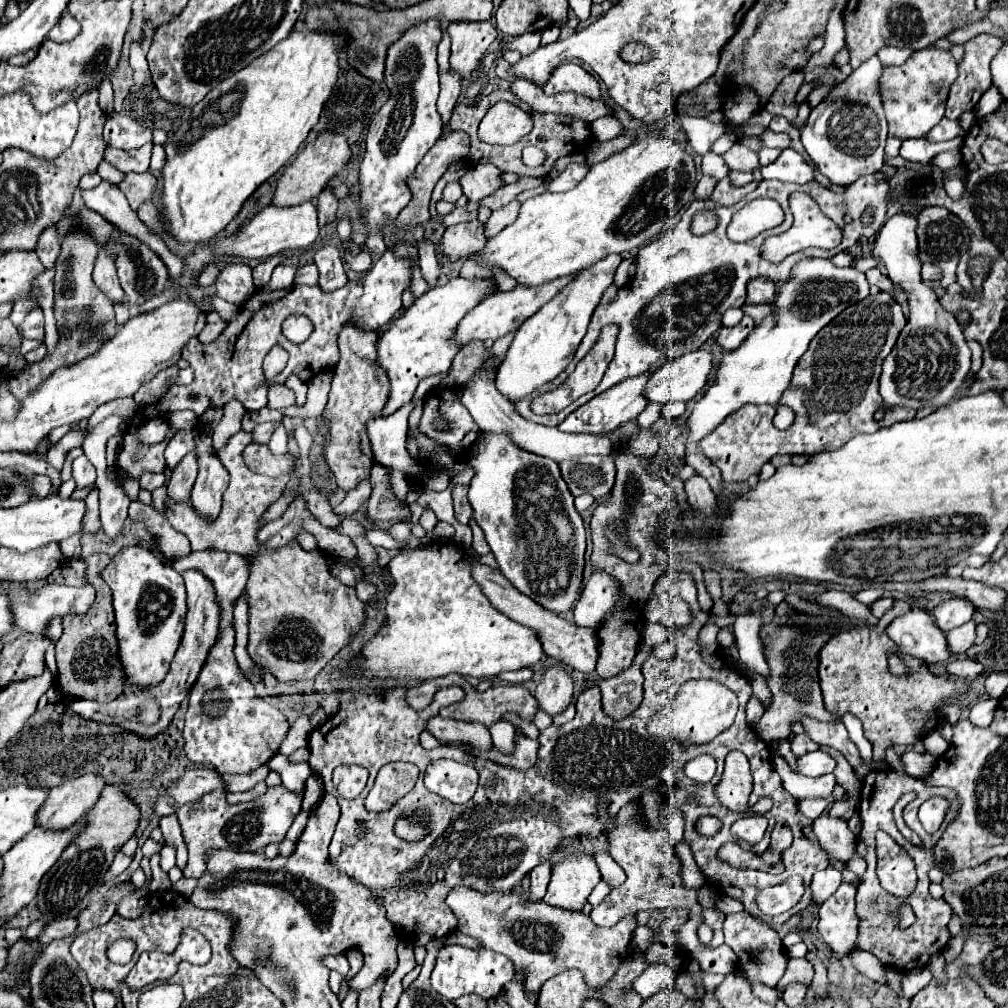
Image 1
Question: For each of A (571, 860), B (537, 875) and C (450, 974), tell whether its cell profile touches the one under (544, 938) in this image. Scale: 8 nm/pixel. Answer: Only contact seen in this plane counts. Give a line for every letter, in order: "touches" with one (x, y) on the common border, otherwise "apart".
A: touches (561, 907)
B: touches (533, 901)
C: touches (503, 955)

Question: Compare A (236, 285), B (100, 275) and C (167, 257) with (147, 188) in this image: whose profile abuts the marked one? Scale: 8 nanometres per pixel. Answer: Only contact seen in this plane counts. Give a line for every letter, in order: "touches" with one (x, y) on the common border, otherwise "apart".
A: apart
B: apart
C: touches (126, 198)

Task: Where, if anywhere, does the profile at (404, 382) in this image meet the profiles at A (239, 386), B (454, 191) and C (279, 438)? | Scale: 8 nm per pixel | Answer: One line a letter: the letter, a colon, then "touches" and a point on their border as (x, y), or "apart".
A: touches (394, 319)
B: apart
C: apart

